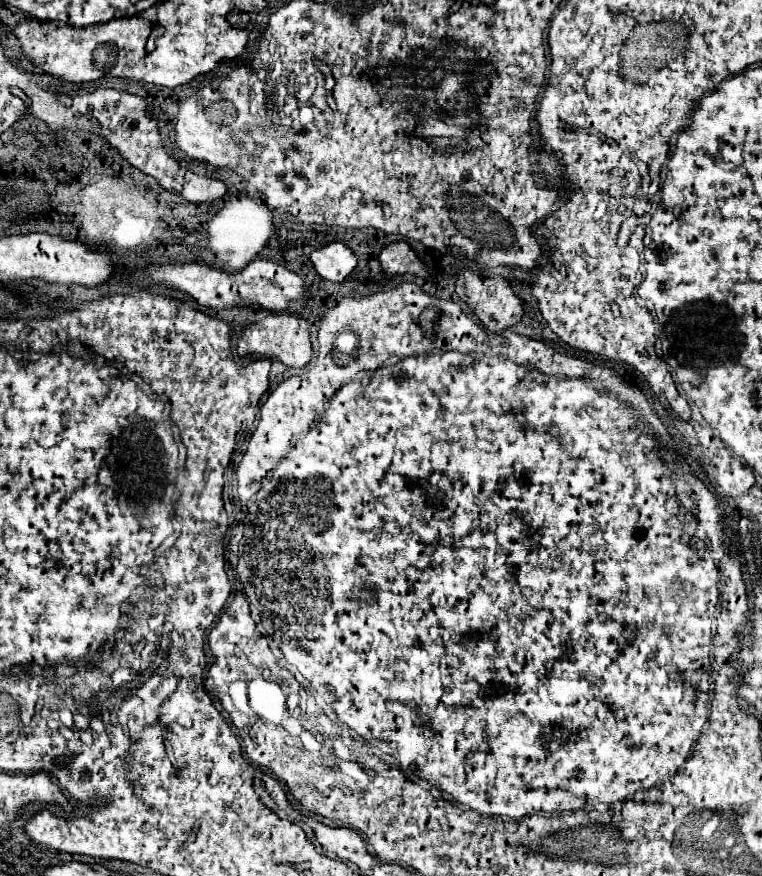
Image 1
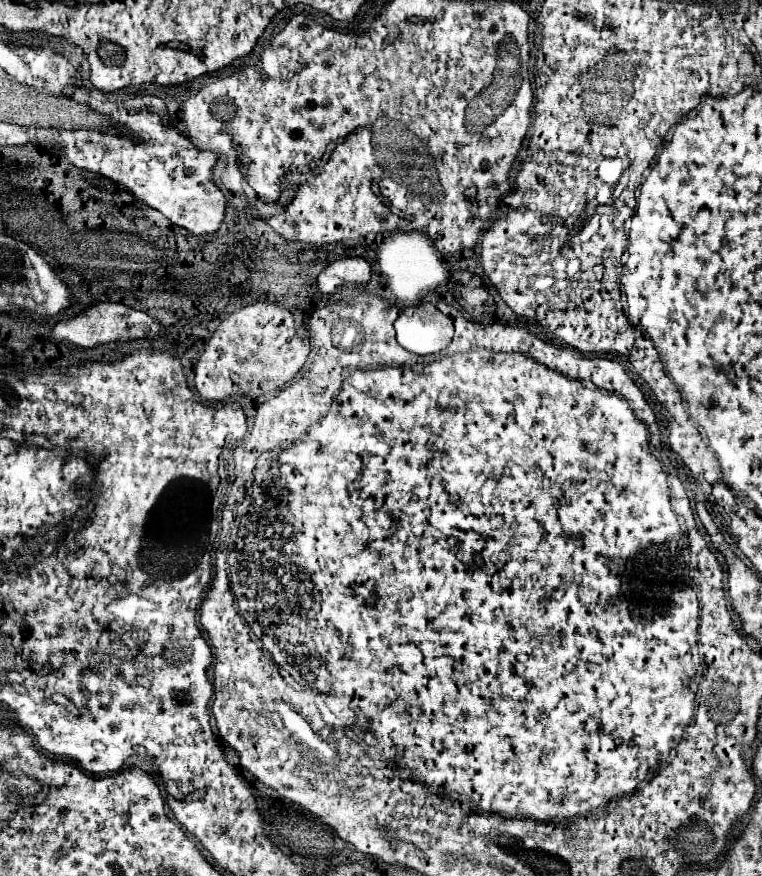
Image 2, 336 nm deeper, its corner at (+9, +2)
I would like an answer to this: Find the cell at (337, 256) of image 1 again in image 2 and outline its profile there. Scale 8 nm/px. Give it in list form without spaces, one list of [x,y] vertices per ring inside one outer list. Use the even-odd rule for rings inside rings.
[[[346,257],[340,261],[330,263],[318,275],[318,289],[322,293],[334,295],[338,289],[348,285],[362,285],[370,281],[370,263],[362,257]]]

